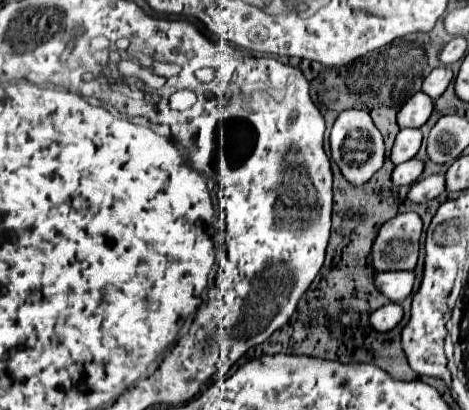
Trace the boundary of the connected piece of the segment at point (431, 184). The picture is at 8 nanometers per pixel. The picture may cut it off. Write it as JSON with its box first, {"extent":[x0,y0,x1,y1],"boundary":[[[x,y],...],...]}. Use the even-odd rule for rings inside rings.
{"extent":[407,175,445,203],"boundary":[[[431,175],[425,179],[419,179],[411,185],[407,199],[413,203],[425,203],[435,197],[439,197],[445,191],[445,177],[443,175]]]}

